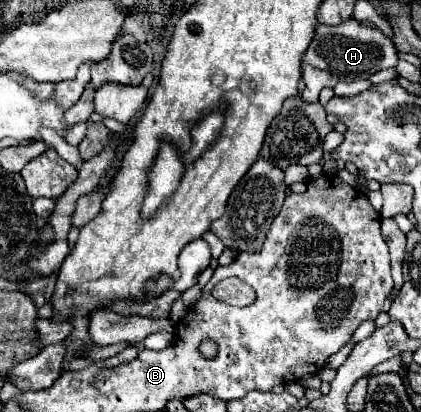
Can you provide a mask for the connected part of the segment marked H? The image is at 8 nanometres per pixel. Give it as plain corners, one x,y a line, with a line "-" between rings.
348,18
338,26
320,24
302,58
302,64
314,66
318,70
326,70
342,82
352,82
360,78
366,80
384,68
396,66
396,62
398,62
398,56
392,40
386,38
374,24
358,22
356,18

